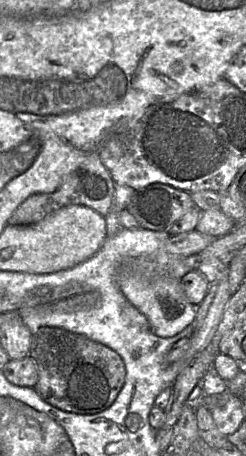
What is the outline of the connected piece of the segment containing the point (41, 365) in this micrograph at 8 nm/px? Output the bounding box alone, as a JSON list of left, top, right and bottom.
[29,327,125,413]

